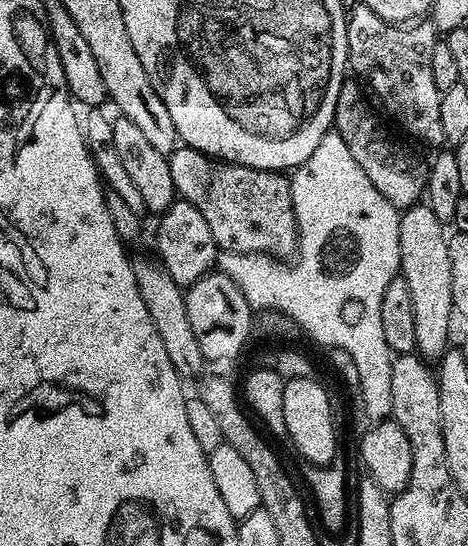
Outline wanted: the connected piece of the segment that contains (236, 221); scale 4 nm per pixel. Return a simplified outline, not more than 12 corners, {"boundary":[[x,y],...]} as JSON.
{"boundary":[[181,144],[180,201],[230,254],[297,252],[289,178]]}

